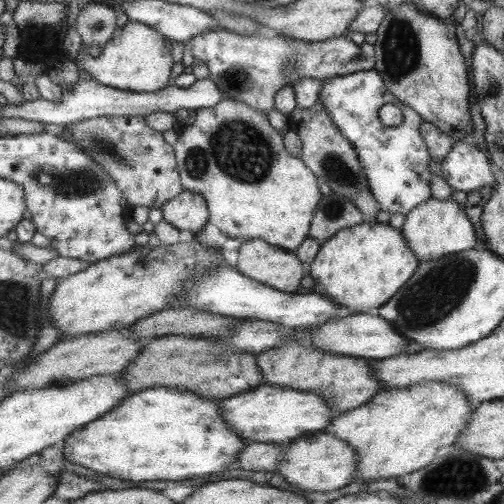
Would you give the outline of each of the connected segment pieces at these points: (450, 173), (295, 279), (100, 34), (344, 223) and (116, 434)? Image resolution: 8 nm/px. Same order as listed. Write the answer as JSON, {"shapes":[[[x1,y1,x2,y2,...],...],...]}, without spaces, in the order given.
{"shapes":[[[469,141,453,142,440,168,444,181,454,191,467,193,487,185,495,186,489,159]],[[261,239,243,241,237,250,235,268,239,273,275,290,293,293,307,274,298,255]],[[88,2,76,18,76,30,87,47,97,45,104,49,114,37,117,29,117,12,115,12,113,6,108,6,107,4]],[[331,192,317,202,309,222,307,237,322,245,338,230,355,226,363,221,361,212,347,198]],[[151,387,128,396,111,413,87,424,83,432,74,432,63,443,63,455,81,466,121,480,185,480,213,473,223,474,223,470,232,469,232,463,246,441,222,420,218,401,200,398,190,391,178,391,175,387]]]}

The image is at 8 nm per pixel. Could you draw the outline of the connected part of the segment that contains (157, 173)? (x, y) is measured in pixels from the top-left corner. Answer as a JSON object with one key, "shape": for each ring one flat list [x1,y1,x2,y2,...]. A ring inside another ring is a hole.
{"shape":[[141,115,79,121,70,125,60,138,83,146,83,150,109,172,110,178,119,184,123,195,133,206,160,208,183,192,178,166,175,166,176,158,173,158,174,147,167,146,161,133,148,127]]}

